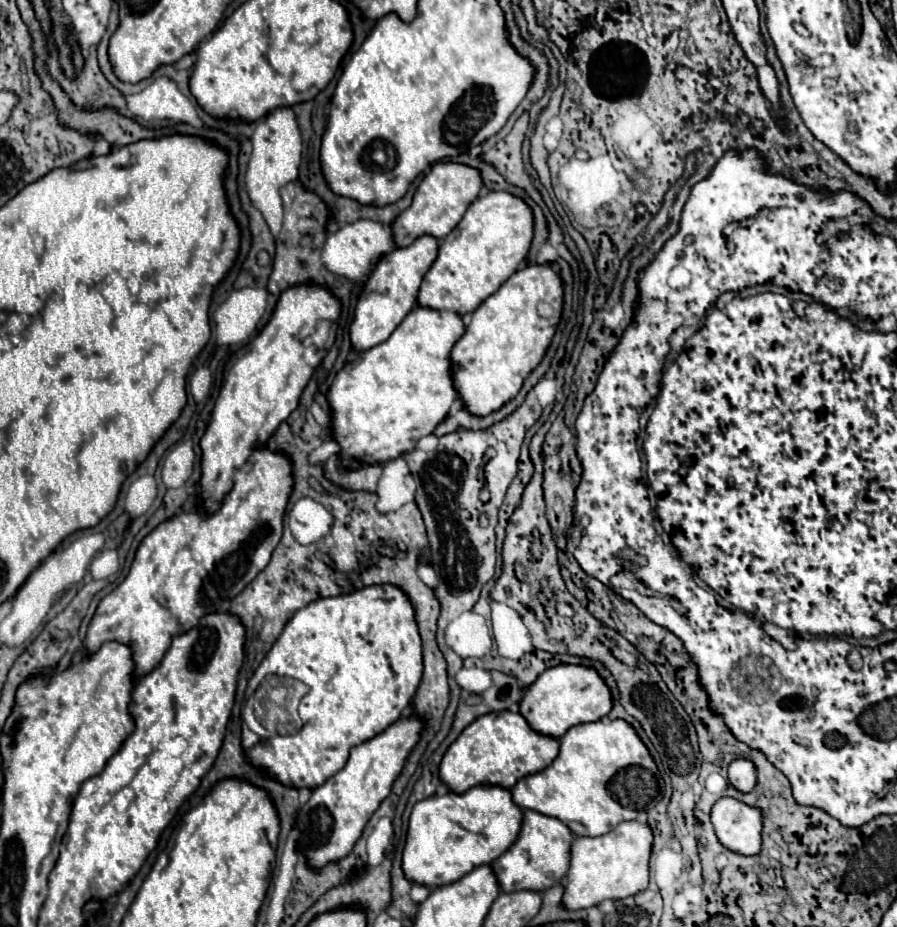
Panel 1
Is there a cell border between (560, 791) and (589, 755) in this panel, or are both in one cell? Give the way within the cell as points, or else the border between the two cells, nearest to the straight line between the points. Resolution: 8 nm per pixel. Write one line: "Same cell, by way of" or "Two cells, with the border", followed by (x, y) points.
Same cell, by way of (580, 778)

